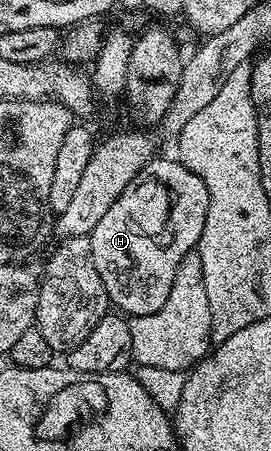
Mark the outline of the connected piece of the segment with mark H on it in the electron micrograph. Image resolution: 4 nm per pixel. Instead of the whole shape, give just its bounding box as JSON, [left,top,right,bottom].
[88,157,208,316]

